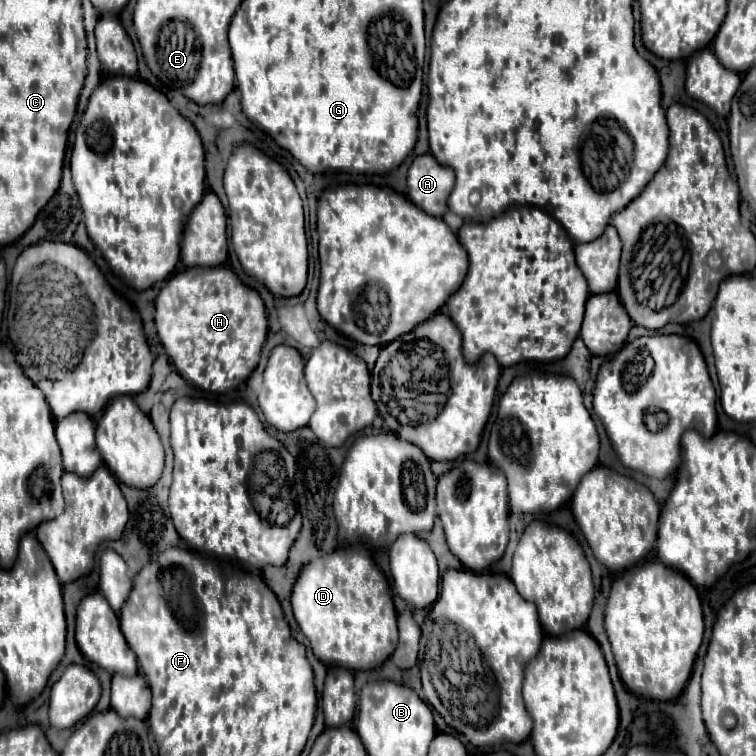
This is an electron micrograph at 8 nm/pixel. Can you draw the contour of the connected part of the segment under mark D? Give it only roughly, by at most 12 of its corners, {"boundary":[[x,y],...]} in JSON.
{"boundary":[[363,545],[305,565],[291,605],[313,655],[395,651],[389,583]]}

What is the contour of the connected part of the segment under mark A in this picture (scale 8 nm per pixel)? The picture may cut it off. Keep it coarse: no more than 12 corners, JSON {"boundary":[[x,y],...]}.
{"boundary":[[419,155],[407,173],[407,197],[443,217],[455,173]]}

